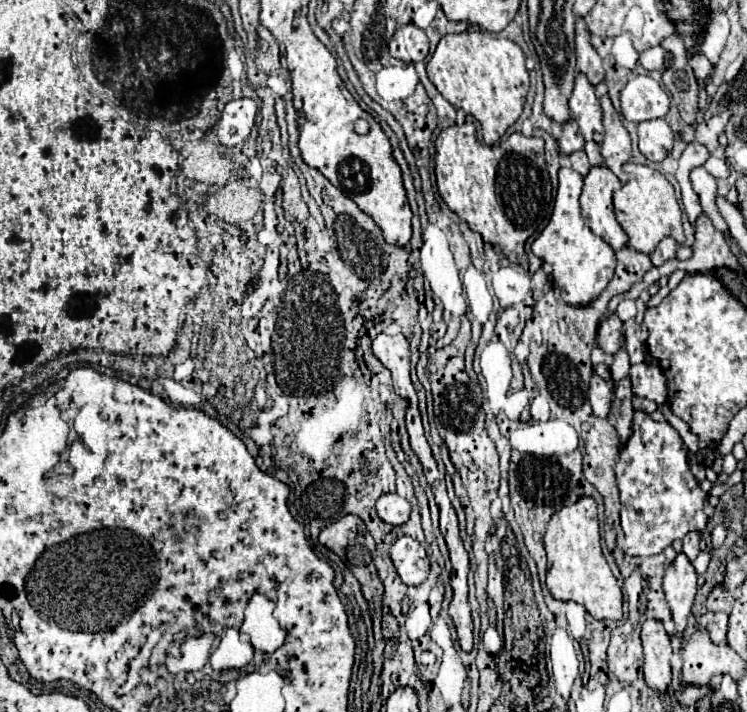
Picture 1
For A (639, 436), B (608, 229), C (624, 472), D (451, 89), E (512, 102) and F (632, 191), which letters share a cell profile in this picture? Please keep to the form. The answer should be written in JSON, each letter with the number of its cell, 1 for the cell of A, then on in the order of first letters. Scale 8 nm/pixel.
{"A":1,"B":2,"C":1,"D":3,"E":3,"F":4}

